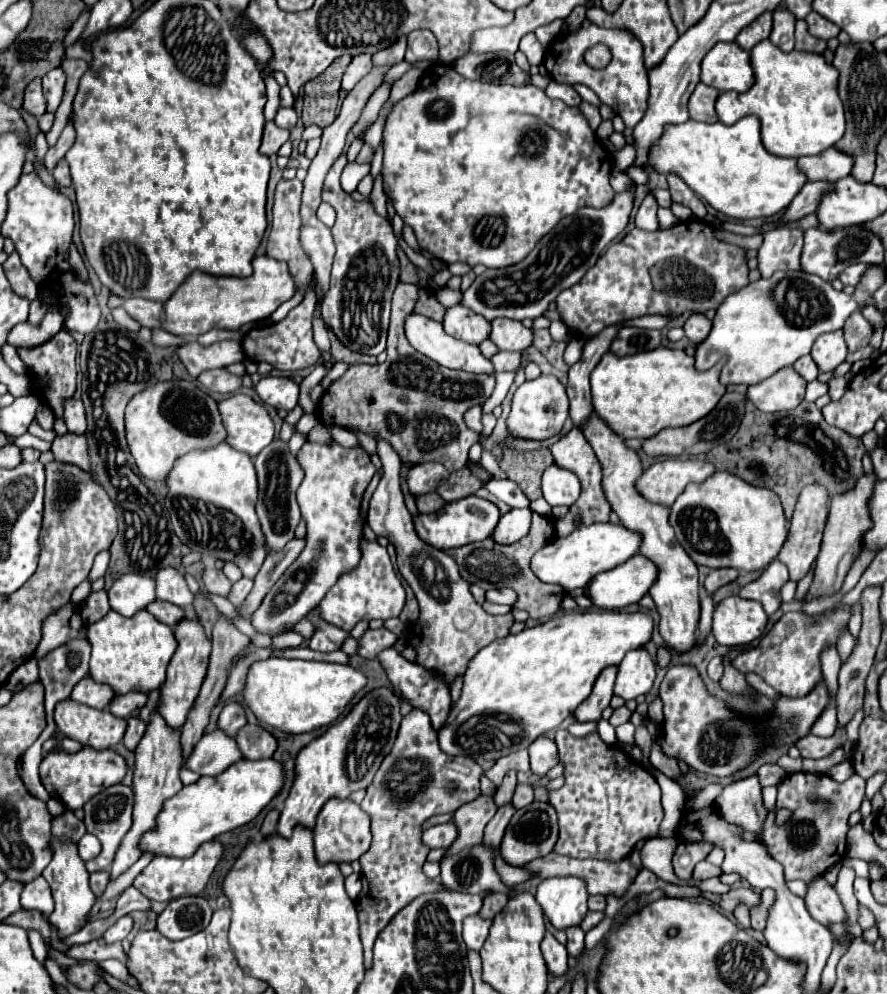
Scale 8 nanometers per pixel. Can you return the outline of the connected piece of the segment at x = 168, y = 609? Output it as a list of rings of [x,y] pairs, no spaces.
[[[156,600],[154,604],[150,604],[148,612],[154,614],[162,624],[170,628],[176,628],[186,618],[186,610],[174,608],[174,604],[162,604],[162,600]]]

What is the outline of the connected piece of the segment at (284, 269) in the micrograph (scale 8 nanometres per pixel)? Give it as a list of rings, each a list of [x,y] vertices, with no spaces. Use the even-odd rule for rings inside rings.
[[[256,256],[252,266],[254,274],[250,278],[222,278],[194,272],[164,304],[162,328],[176,336],[196,338],[212,328],[238,330],[244,324],[266,320],[282,302],[294,296],[296,284],[288,270],[288,264],[280,260],[274,260],[270,256]]]

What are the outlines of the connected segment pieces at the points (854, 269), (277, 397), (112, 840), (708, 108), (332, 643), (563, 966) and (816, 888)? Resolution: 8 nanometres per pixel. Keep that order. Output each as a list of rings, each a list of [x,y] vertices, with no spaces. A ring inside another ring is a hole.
[[[854,264],[854,266],[848,266],[846,270],[842,270],[838,278],[844,286],[856,286],[868,268],[870,268],[870,264]]]
[[[266,376],[254,388],[268,406],[290,412],[298,404],[298,384],[290,376]]]
[[[114,784],[110,788],[106,788],[104,792],[98,792],[94,798],[88,800],[88,804],[84,804],[84,824],[86,830],[88,826],[92,826],[92,834],[102,842],[102,852],[94,858],[86,862],[86,870],[88,872],[98,872],[98,870],[110,870],[110,860],[114,860],[114,852],[118,850],[124,834],[130,830],[130,820],[132,820],[132,788],[124,786],[124,784]]]
[[[700,82],[688,102],[690,118],[698,120],[698,122],[718,122],[716,110],[714,110],[714,102],[716,102],[718,94],[720,92],[716,88],[710,88]]]
[[[314,608],[314,612],[308,618],[310,618],[312,624],[316,624],[314,636],[308,640],[308,648],[310,650],[316,650],[316,652],[340,650],[344,640],[350,636],[348,632],[344,632],[340,628],[334,628],[334,624],[326,624],[326,622],[318,620],[318,608]]]
[[[546,932],[544,940],[542,940],[542,954],[544,954],[544,960],[548,964],[548,972],[550,974],[564,974],[568,970],[568,952],[566,952],[566,946],[560,944],[552,932]]]
[[[824,878],[814,880],[814,884],[808,884],[808,894],[804,902],[812,918],[826,928],[830,928],[832,924],[846,922],[846,910],[842,908],[842,902],[836,890],[830,888],[830,884],[824,882]]]

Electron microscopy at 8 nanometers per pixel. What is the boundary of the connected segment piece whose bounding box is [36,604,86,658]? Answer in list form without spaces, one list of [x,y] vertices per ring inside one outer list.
[[[66,604],[62,612],[56,612],[42,624],[42,640],[36,648],[36,658],[42,658],[46,652],[54,650],[60,644],[66,644],[66,640],[84,636],[86,630],[82,626],[82,618],[78,616],[78,608],[72,608],[72,604]]]

